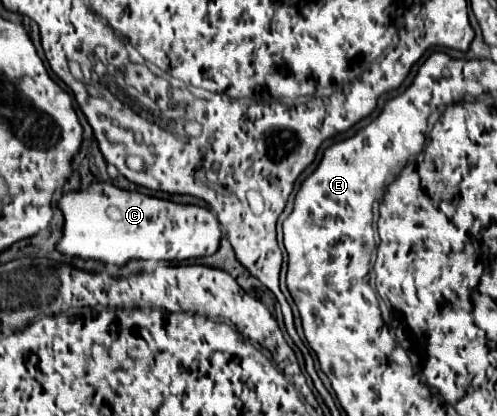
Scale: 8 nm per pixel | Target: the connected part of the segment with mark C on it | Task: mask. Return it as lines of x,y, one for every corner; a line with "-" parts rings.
93,183
63,193
57,201
63,213
61,241
55,251
81,261
125,267
131,261
185,261
213,255
221,229
217,217
199,205
175,205
159,197
119,189
113,183

